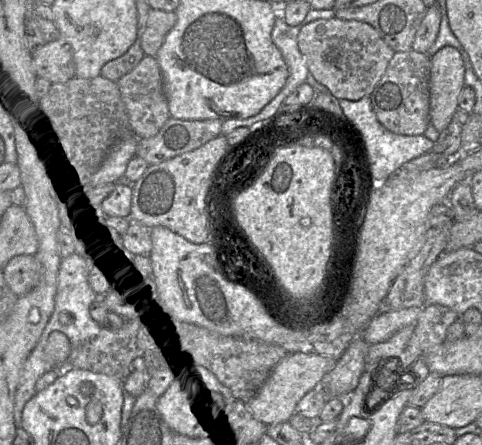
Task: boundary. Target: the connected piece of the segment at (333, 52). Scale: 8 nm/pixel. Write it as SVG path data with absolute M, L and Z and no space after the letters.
M336 17L306 24L298 34L297 43L309 73L339 100L357 101L370 96L395 53L368 23Z

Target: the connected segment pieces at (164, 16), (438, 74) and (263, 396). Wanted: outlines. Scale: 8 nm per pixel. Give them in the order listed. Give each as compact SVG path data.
M150 8L141 40L141 47L145 55L156 57L166 35L176 22L177 15L175 12Z
M452 46L439 49L430 62L430 124L441 133L458 109L458 98L465 86L464 63L459 51Z
M289 353L273 368L256 395L245 408L259 422L269 426L288 422L297 403L311 390L321 386L323 377L336 365L337 360L311 353Z

